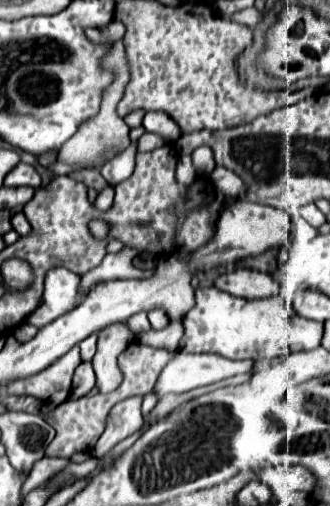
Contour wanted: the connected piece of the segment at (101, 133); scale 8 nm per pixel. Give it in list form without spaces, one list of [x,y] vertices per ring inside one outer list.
[[[117,42],[111,50],[109,56],[105,56],[101,60],[105,70],[113,72],[113,82],[105,88],[105,94],[101,94],[101,110],[99,114],[95,114],[93,118],[89,118],[89,122],[85,122],[85,126],[81,126],[81,130],[77,130],[77,134],[73,138],[69,138],[69,142],[65,142],[65,146],[59,152],[61,162],[65,162],[67,166],[77,166],[77,168],[97,168],[97,162],[101,162],[101,158],[105,158],[105,152],[110,148],[115,148],[118,152],[123,152],[130,144],[129,131],[130,128],[124,119],[115,114],[115,106],[123,96],[125,84],[129,80],[129,72],[127,66],[123,64],[123,44]]]

